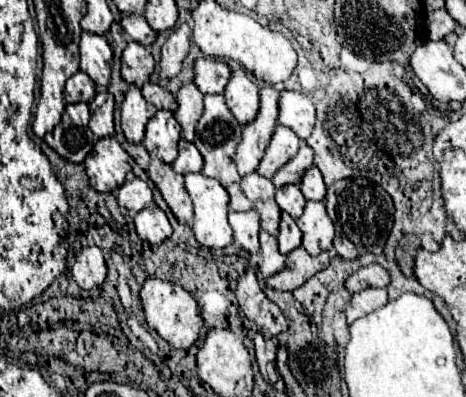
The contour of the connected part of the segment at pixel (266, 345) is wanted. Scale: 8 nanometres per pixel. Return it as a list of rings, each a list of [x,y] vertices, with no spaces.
[[[261,333],[255,335],[253,343],[255,343],[255,359],[257,359],[257,363],[259,363],[261,373],[265,375],[265,367],[267,367],[267,363],[269,363],[269,361],[275,361],[277,345],[275,345],[273,341],[267,341]]]

